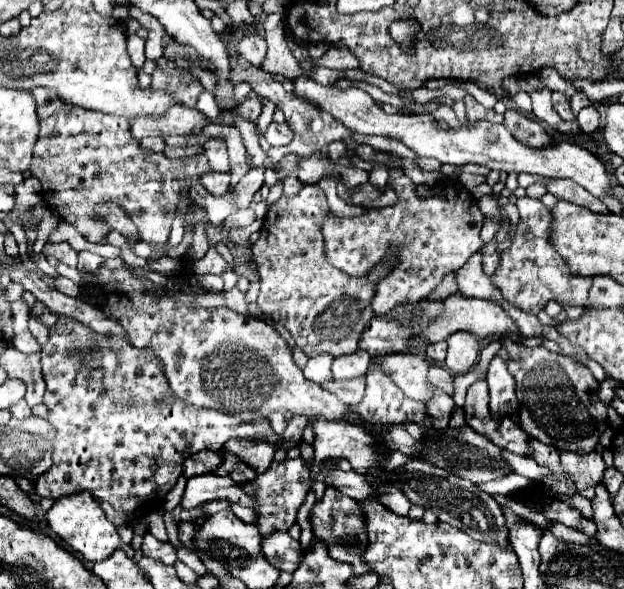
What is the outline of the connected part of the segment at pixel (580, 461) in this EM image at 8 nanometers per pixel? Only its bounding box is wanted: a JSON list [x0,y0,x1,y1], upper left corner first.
[560,451,606,499]

